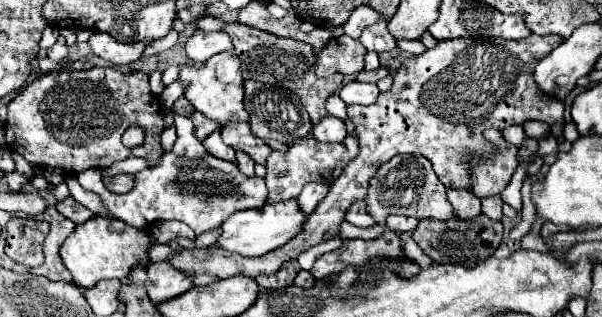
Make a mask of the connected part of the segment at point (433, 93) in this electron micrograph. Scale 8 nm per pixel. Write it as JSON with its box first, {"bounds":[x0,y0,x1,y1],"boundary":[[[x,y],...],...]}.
{"bounds":[171,34,565,286],"boundary":[[[531,34],[529,38],[521,40],[455,38],[439,42],[421,56],[407,58],[397,70],[393,86],[387,92],[381,92],[375,104],[347,106],[347,116],[355,124],[355,134],[359,138],[359,154],[331,184],[329,194],[319,202],[299,236],[289,240],[285,246],[257,258],[237,256],[225,250],[181,248],[179,254],[171,258],[171,264],[191,276],[195,286],[213,284],[237,274],[251,278],[259,274],[273,274],[277,268],[281,268],[281,264],[297,258],[311,246],[337,236],[349,206],[367,196],[369,180],[377,174],[377,168],[389,162],[389,158],[395,154],[421,154],[431,160],[435,174],[447,188],[469,188],[469,164],[465,154],[483,154],[491,148],[491,144],[487,144],[483,138],[483,130],[505,130],[511,124],[523,124],[527,120],[541,120],[549,126],[565,122],[563,102],[545,96],[545,92],[533,84],[533,68],[561,42],[563,38],[553,34]]]}

